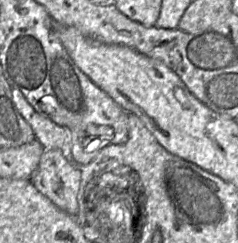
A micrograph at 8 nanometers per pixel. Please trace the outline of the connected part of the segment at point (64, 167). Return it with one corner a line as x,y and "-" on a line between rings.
46,149
38,167
29,179
35,188
51,200
59,209
77,217
79,211
79,191
81,187
81,171
70,164
59,149

